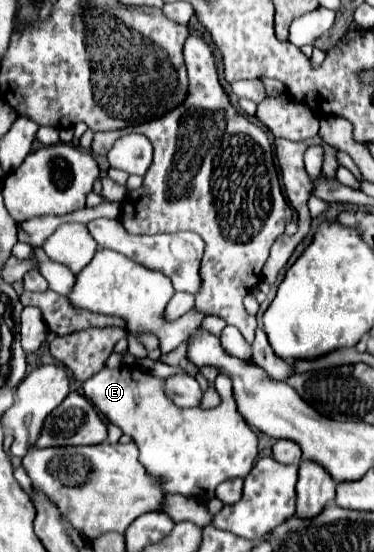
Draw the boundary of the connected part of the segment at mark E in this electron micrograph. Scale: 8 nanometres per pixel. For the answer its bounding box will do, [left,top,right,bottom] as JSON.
[83,365,257,501]

